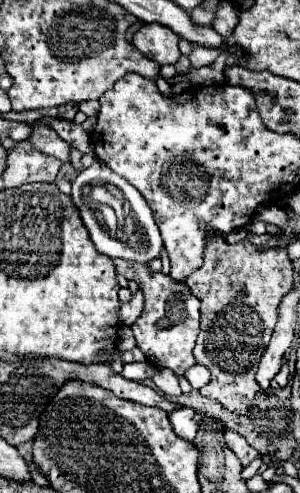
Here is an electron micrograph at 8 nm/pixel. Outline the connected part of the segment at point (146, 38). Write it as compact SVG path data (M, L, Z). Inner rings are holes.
M145 24L135 36L133 46L143 52L143 56L151 58L159 66L175 64L181 56L179 52L179 36L175 36L169 28L161 24Z

